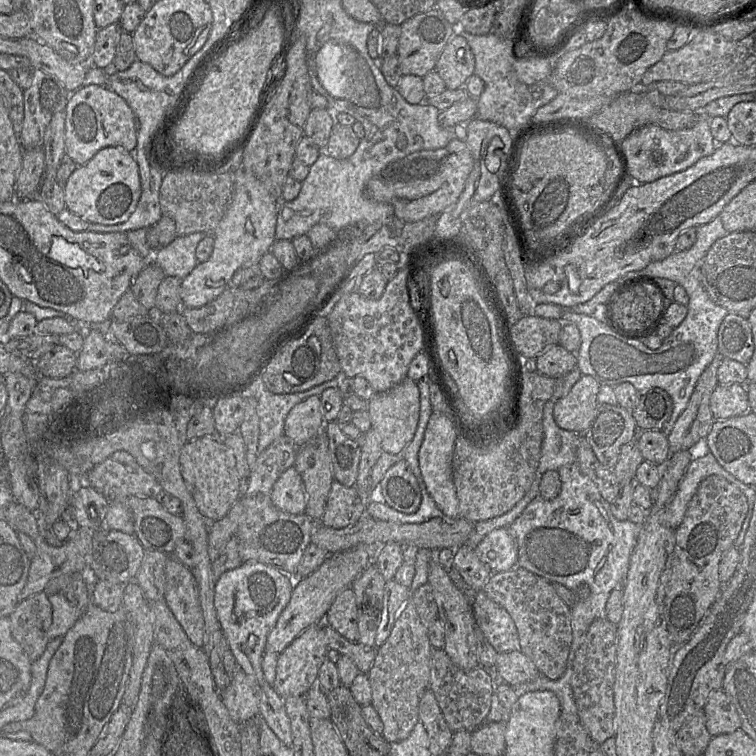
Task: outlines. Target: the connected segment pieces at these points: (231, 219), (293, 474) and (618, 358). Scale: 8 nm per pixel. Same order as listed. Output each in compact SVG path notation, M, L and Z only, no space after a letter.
M242 167L233 176L230 202L212 233L213 251L208 260L198 263L181 282L180 297L184 307L202 307L216 299L228 287L237 269L258 264L261 257L271 251L276 240L279 199L275 199L260 180L244 172Z
M294 466L286 469L274 483L271 501L283 512L295 515L305 513L307 504L305 485Z
M718 215L710 222L696 227L696 241L689 249L674 251L663 260L651 262L639 271L629 272L618 278L622 281L632 275L645 273L655 278L672 280L685 289L688 295L687 315L674 328L671 335L663 339L658 349L652 350L642 341L623 338L614 333L601 318L576 313L571 308L564 308L563 315L559 319L562 327L573 323L580 331L581 345L576 355L577 368L582 375L591 375L600 384L611 387L629 382L637 389L639 395L654 387L662 388L670 395L673 412L662 428L666 436L670 434L679 416L686 409L699 377L718 353L718 329L729 312L711 300L699 280L699 269L702 259L713 243L727 233Z

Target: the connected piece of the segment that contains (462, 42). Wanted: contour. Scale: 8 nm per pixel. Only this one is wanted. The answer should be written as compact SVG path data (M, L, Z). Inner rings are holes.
M456 33L444 47L434 70L443 79L446 89L456 90L466 84L474 69L474 54L461 33Z

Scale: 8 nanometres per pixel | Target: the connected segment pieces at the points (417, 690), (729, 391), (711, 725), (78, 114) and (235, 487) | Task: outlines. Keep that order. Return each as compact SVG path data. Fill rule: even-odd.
M410 600L398 613L389 637L377 648L373 665L367 673L372 689L370 704L383 723L382 736L390 743L408 738L419 721L420 698L430 683L431 649L428 627Z
M718 384L710 398L710 409L715 420L726 420L749 412L746 385Z
M723 688L709 696L704 706L704 714L706 728L712 737L733 733L741 728L741 719L736 707Z
M95 84L82 86L70 93L65 111L65 150L78 166L86 164L105 147L119 147L127 152L135 149L136 116L121 96L109 88Z
M216 434L187 441L180 452L180 471L201 515L210 523L222 519L241 498L242 480L231 448Z

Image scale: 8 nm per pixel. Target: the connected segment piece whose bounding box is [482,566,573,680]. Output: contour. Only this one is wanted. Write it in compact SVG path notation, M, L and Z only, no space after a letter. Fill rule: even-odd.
M519 566L509 571L493 573L482 591L511 615L518 630L521 652L532 660L541 674L551 680L559 679L567 668L573 639L572 619L571 608L558 596L552 583Z

